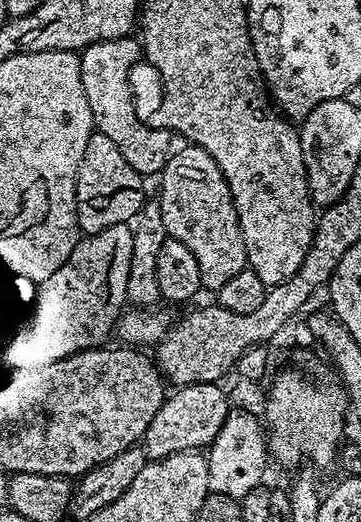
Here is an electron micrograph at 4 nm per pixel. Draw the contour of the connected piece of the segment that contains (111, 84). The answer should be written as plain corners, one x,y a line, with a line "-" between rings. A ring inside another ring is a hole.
131,35
113,40
96,41
79,53
82,70
82,86
86,90
86,102
90,102
92,127
97,132
106,134
118,150
122,150
122,158
134,166
141,176
155,177
168,165
168,157
174,151
173,133
167,128
147,124
140,120
136,113
136,104
132,101
132,88
128,85
128,75
132,67
142,60
142,44

